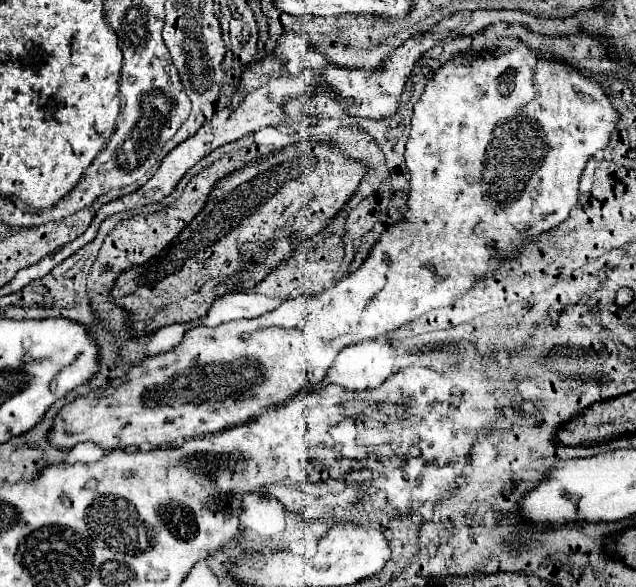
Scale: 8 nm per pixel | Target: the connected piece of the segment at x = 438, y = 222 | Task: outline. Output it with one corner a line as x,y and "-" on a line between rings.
506,39
504,45
490,49
490,51
466,51
466,53
456,53
450,61
446,61
442,67
438,67
432,75
432,79
426,83
424,93
420,95
418,103
414,105
414,115
412,115
412,129
408,135
408,143
406,143
406,167
410,171
410,197
408,197
408,215
402,223
396,223
392,227
386,229
386,233
382,233
382,237
376,241
376,245
372,247
368,259
362,263
362,267
358,271
354,271
352,275
348,275
346,279
342,279
340,283
336,283
334,287
320,291
312,297
296,297
296,299
286,299
282,301
282,305
274,311
270,311
268,315
256,317
256,319
240,319
240,321
228,321
222,323
218,327
204,327
198,325
190,331
186,331
184,339
166,353
158,353
152,357
146,357
144,361
136,363
130,367
128,373
124,373
122,377
112,379
106,387
100,389
92,389
86,397
78,397
76,401
64,405
58,411
58,419
64,423
64,429
52,429
48,431
48,443
56,449
74,449
78,443
86,443
92,441
98,447
102,447
104,451
114,451
114,449
128,449
128,447
148,447
148,449
162,449
162,447
170,447
176,445
176,441
186,441
192,437
204,437
208,433
220,433
224,429
236,427
240,423
246,423
248,417
254,417
262,411
266,411
268,407
274,405
282,405
288,399
292,399
302,387
314,387
318,385
328,367
332,365
332,359
346,347
352,343
360,343
366,339
376,339
392,329
398,329
406,323
410,323
412,319
420,317
422,313
430,311
430,309
438,309
438,307
446,307
452,305
464,291
468,291
470,287
474,287
476,281
480,281
486,273
492,273
500,267
500,261
506,255
514,255
518,251
518,247
528,241
528,237
538,235
542,231
548,231
556,225
560,225
570,209
578,203
578,181
580,175
586,167
586,161
598,151
604,149
610,141
612,131
616,129
616,123
620,121
620,113
612,107
610,97
606,95
606,91
600,87
600,83
582,73
578,67
560,63
560,61
552,61
550,55
540,55
536,51
532,51
530,47
526,47
522,41
514,41
514,39

